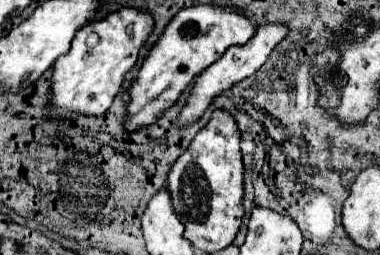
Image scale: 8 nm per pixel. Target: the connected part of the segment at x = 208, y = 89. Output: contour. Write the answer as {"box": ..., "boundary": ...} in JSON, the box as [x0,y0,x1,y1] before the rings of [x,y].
{"box":[179,23,289,125],"boundary":[[[267,23],[267,25],[261,25],[261,27],[257,29],[257,33],[255,33],[245,45],[241,45],[241,47],[229,47],[229,51],[225,51],[225,55],[223,55],[217,63],[213,63],[211,67],[207,67],[207,69],[197,77],[197,83],[195,83],[195,87],[193,87],[193,93],[191,93],[185,109],[183,109],[181,115],[179,115],[179,125],[189,125],[189,123],[193,123],[195,119],[199,119],[199,117],[203,115],[205,107],[213,101],[215,95],[223,93],[223,91],[229,89],[233,83],[239,83],[241,79],[253,75],[253,73],[269,59],[271,51],[283,41],[283,37],[285,37],[287,33],[289,33],[289,25],[285,25],[285,23]]]}

